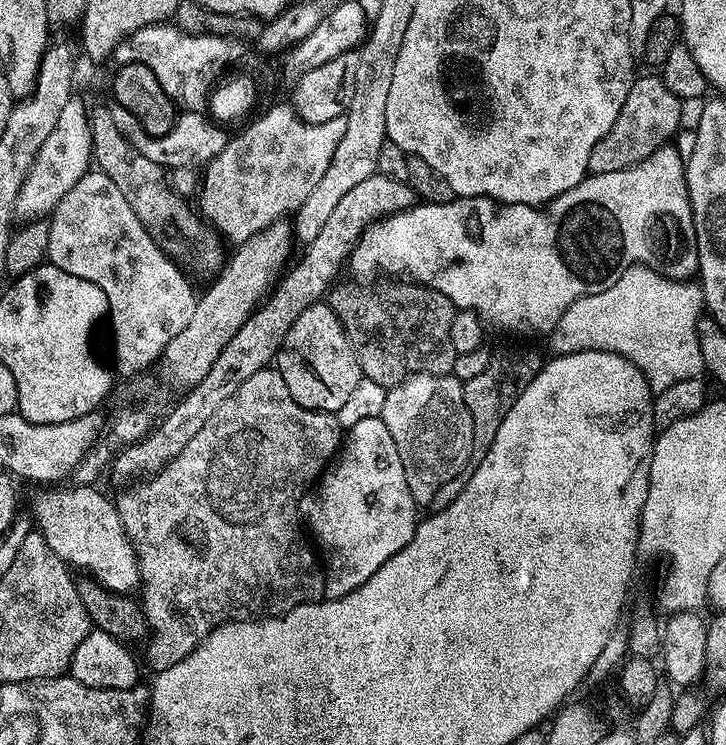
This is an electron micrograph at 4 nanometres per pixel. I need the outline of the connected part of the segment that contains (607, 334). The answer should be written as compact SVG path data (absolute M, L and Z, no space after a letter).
M643 266L628 268L618 279L612 281L606 290L578 298L569 306L566 314L562 314L558 326L554 326L554 330L550 333L553 348L551 351L563 354L598 350L618 354L634 362L634 366L642 370L653 393L657 394L676 382L699 377L705 371L698 327L703 308L704 293L700 291L699 283L672 280L669 276L660 275L653 268Z

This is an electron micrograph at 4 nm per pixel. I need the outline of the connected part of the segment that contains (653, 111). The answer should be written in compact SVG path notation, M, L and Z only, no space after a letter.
M637 75L630 86L630 94L626 94L626 102L622 106L614 126L596 143L594 150L590 154L590 162L588 163L589 173L610 174L610 170L626 170L630 166L650 158L650 154L654 154L659 148L665 147L671 141L668 139L679 130L680 107L682 107L680 97L672 93L670 86L666 86L663 75Z

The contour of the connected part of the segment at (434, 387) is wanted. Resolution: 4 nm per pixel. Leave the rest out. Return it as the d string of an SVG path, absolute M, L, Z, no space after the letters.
M415 372L413 376L407 376L401 384L387 389L380 419L386 422L386 430L390 430L394 446L398 446L398 458L402 458L402 470L406 470L410 498L414 498L418 506L431 506L434 494L438 494L438 490L442 490L442 486L450 482L450 478L468 467L468 459L472 453L474 422L470 418L470 410L466 410L462 381L451 374L439 376L433 372Z

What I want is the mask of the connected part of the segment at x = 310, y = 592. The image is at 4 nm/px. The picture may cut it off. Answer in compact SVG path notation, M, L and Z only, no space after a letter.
M272 366L258 370L258 374L250 374L250 378L246 378L246 382L242 382L242 386L238 386L238 390L234 390L234 394L230 394L230 398L226 398L226 402L222 402L222 406L218 406L218 410L214 410L214 414L210 414L206 424L202 426L202 430L198 430L198 434L194 434L194 438L190 438L190 442L186 442L182 452L174 457L159 473L147 477L143 482L133 483L131 486L125 487L120 497L115 497L114 503L116 510L120 515L120 522L124 527L124 532L128 536L128 541L132 544L132 549L136 552L136 561L140 564L140 579L142 581L138 589L138 603L140 611L144 613L144 622L150 635L147 637L148 645L144 648L144 656L148 659L148 664L152 667L153 673L166 670L170 666L174 666L174 662L182 662L182 658L186 658L186 654L190 654L200 641L207 638L210 633L220 624L226 624L229 620L247 620L249 618L259 618L265 614L269 616L282 616L284 613L294 610L294 606L302 606L303 604L315 604L317 600L324 596L324 573L321 565L318 563L317 553L314 551L311 543L304 544L305 533L302 531L302 517L300 514L300 500L304 493L312 487L320 478L321 472L328 467L330 461L335 457L342 443L342 429L337 417L330 412L319 412L318 410L310 410L298 406L298 402L294 402L294 398L290 398L290 390L286 390L286 382L282 382L282 374Z

